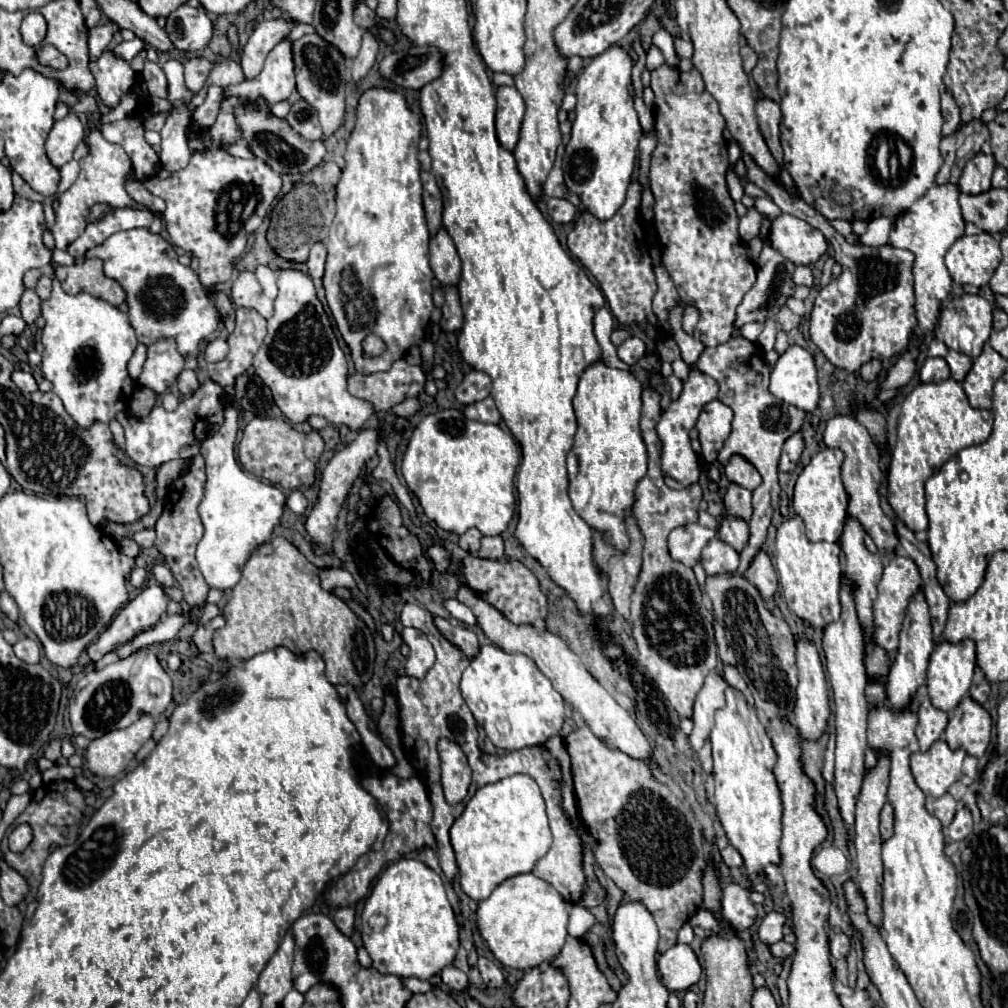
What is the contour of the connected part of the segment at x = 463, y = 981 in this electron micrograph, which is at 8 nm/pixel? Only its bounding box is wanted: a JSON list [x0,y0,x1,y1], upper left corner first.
[440,966,468,992]

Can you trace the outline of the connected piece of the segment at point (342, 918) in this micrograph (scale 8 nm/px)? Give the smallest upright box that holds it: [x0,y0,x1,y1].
[332,906,354,936]

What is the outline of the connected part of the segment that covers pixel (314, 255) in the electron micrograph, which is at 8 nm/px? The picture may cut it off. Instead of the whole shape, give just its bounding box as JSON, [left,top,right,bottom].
[308,242,326,278]

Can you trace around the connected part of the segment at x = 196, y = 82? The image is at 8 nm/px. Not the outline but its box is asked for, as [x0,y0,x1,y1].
[184,58,214,92]

